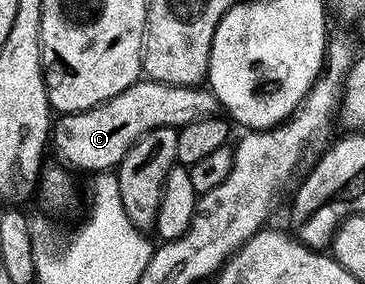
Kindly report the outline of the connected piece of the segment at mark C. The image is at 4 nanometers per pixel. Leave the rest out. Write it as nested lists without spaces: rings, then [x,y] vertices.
[[[141,78],[126,90],[122,90],[122,94],[118,94],[98,106],[88,108],[85,112],[70,112],[61,115],[51,129],[50,144],[51,147],[56,147],[56,156],[60,159],[57,161],[61,165],[67,166],[77,173],[80,171],[92,172],[91,174],[104,174],[120,165],[125,154],[147,132],[153,132],[155,128],[174,128],[179,130],[195,120],[204,120],[207,116],[217,115],[221,108],[221,104],[208,86],[160,84],[156,80]]]

